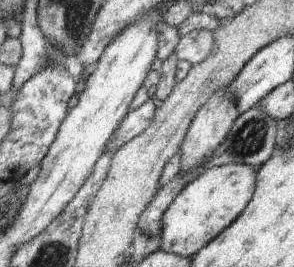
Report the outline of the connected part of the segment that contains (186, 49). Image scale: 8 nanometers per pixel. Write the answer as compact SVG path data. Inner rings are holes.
M191 30L178 39L173 50L178 60L197 65L211 53L213 35L209 30Z

